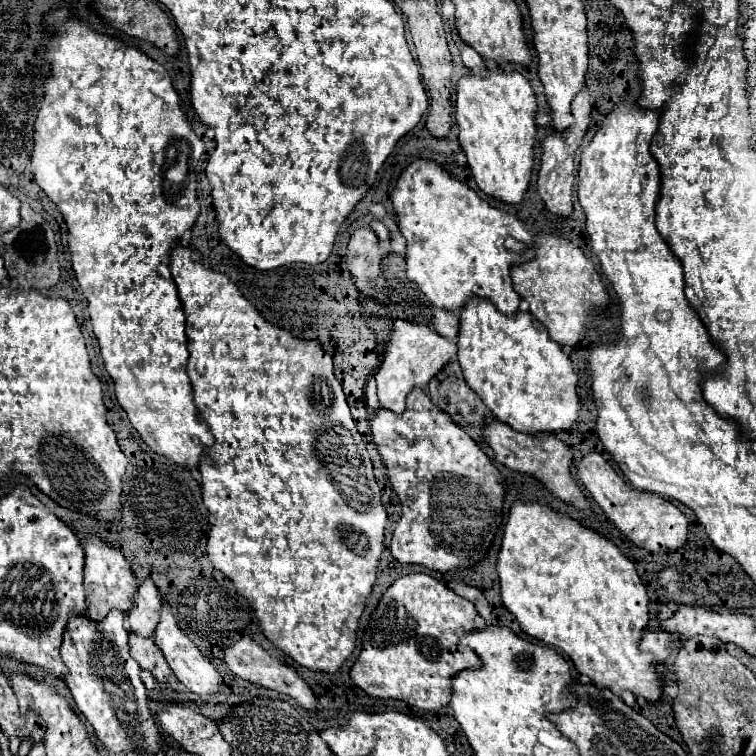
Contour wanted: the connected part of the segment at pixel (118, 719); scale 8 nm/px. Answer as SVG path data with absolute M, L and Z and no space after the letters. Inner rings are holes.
M110 611L100 623L94 623L88 617L70 617L60 653L68 667L66 685L76 707L94 727L98 741L108 751L122 753L130 749L148 755L168 749L158 729L156 715L148 707L148 691L140 679L140 665L128 653L128 633L124 629L122 613Z

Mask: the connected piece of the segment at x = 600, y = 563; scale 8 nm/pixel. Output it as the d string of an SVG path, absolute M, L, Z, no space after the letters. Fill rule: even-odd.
M516 501L510 509L498 553L498 575L502 603L516 617L526 635L564 651L572 659L576 671L590 677L596 687L608 687L618 697L622 691L630 691L636 699L644 699L652 705L660 701L664 677L656 669L658 661L652 653L642 653L638 647L642 631L648 625L648 593L634 563L628 561L612 541L556 513L548 505Z

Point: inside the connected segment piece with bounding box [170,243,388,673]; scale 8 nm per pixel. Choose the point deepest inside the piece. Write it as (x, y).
(299, 530)

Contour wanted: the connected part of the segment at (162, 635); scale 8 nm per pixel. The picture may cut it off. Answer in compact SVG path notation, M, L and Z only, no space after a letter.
M162 605L162 621L158 623L158 629L154 633L154 643L160 647L160 651L164 653L170 669L174 671L174 675L178 677L178 681L182 685L188 687L188 691L196 693L198 697L202 697L202 701L210 701L210 695L218 693L222 687L222 675L218 673L218 669L198 651L198 647L180 631L180 627L176 625L176 619L172 617L170 605Z

